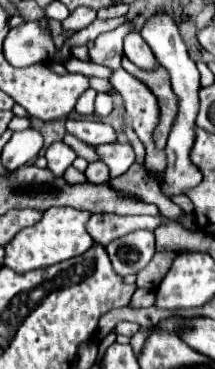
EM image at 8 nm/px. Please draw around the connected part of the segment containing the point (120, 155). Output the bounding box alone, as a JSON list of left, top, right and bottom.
[96,143,134,177]

